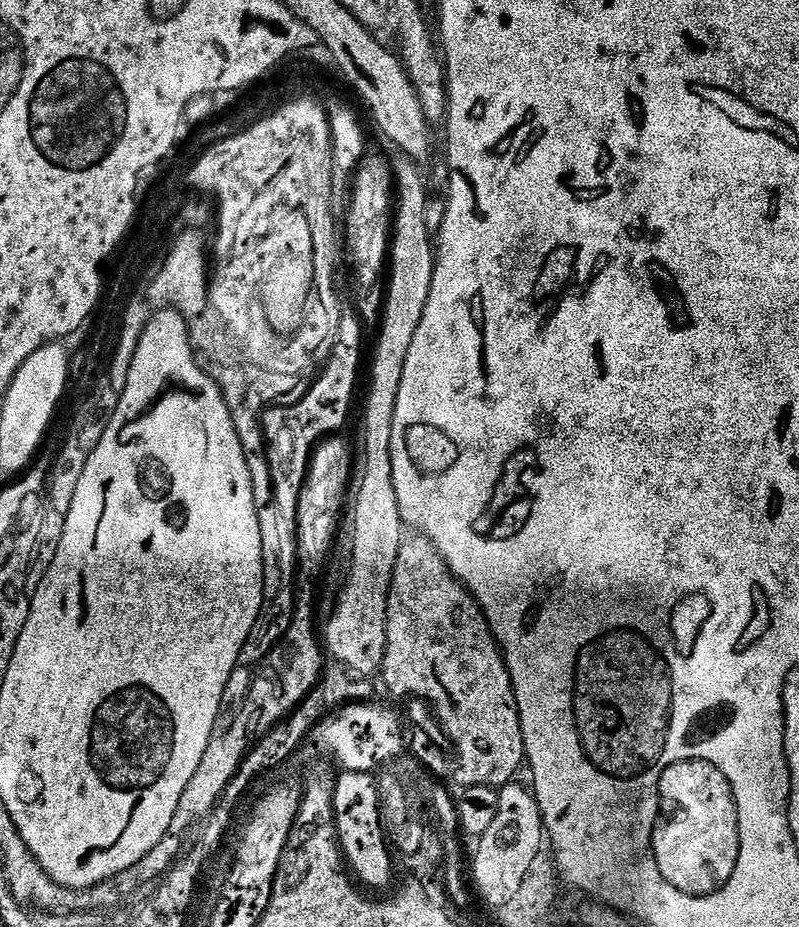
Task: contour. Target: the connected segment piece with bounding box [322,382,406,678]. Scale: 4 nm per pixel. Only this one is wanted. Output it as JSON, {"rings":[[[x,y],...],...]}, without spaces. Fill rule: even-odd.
{"rings":[[[380,382],[377,388],[372,388],[368,392],[368,417],[364,420],[364,473],[359,473],[358,484],[360,480],[360,489],[356,492],[356,505],[351,505],[350,516],[352,512],[352,565],[348,568],[348,581],[344,584],[344,589],[340,592],[340,597],[336,600],[336,609],[332,612],[332,617],[328,620],[328,625],[324,628],[324,640],[322,636],[322,644],[326,649],[327,655],[332,656],[340,664],[345,664],[349,673],[355,674],[360,678],[372,678],[376,672],[379,673],[384,666],[384,651],[386,650],[386,626],[388,625],[388,592],[392,588],[392,575],[394,574],[394,566],[398,562],[398,554],[400,553],[400,545],[405,543],[406,525],[400,518],[400,507],[396,501],[394,488],[392,486],[392,455],[390,454],[390,438],[392,437],[392,422],[389,417],[392,414],[392,405],[396,402],[398,394],[398,386],[390,386],[387,382]]]}

